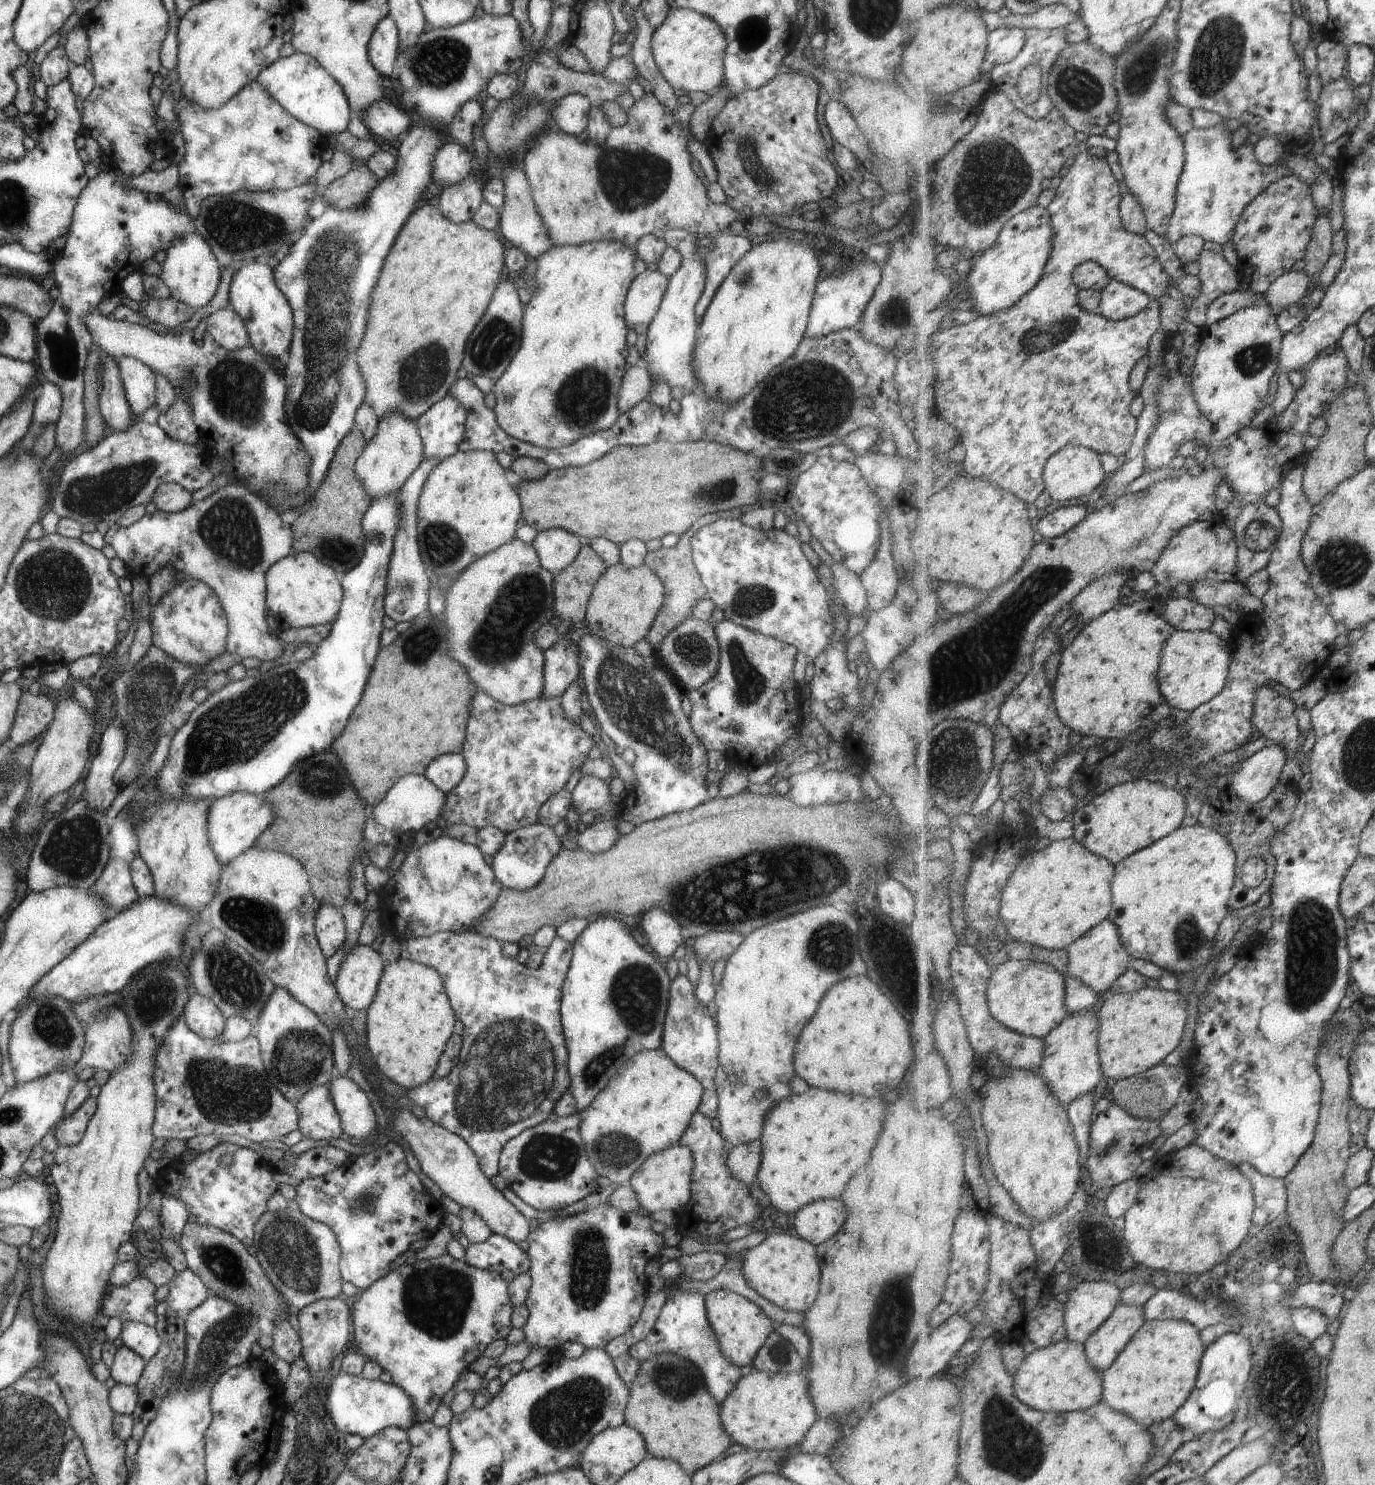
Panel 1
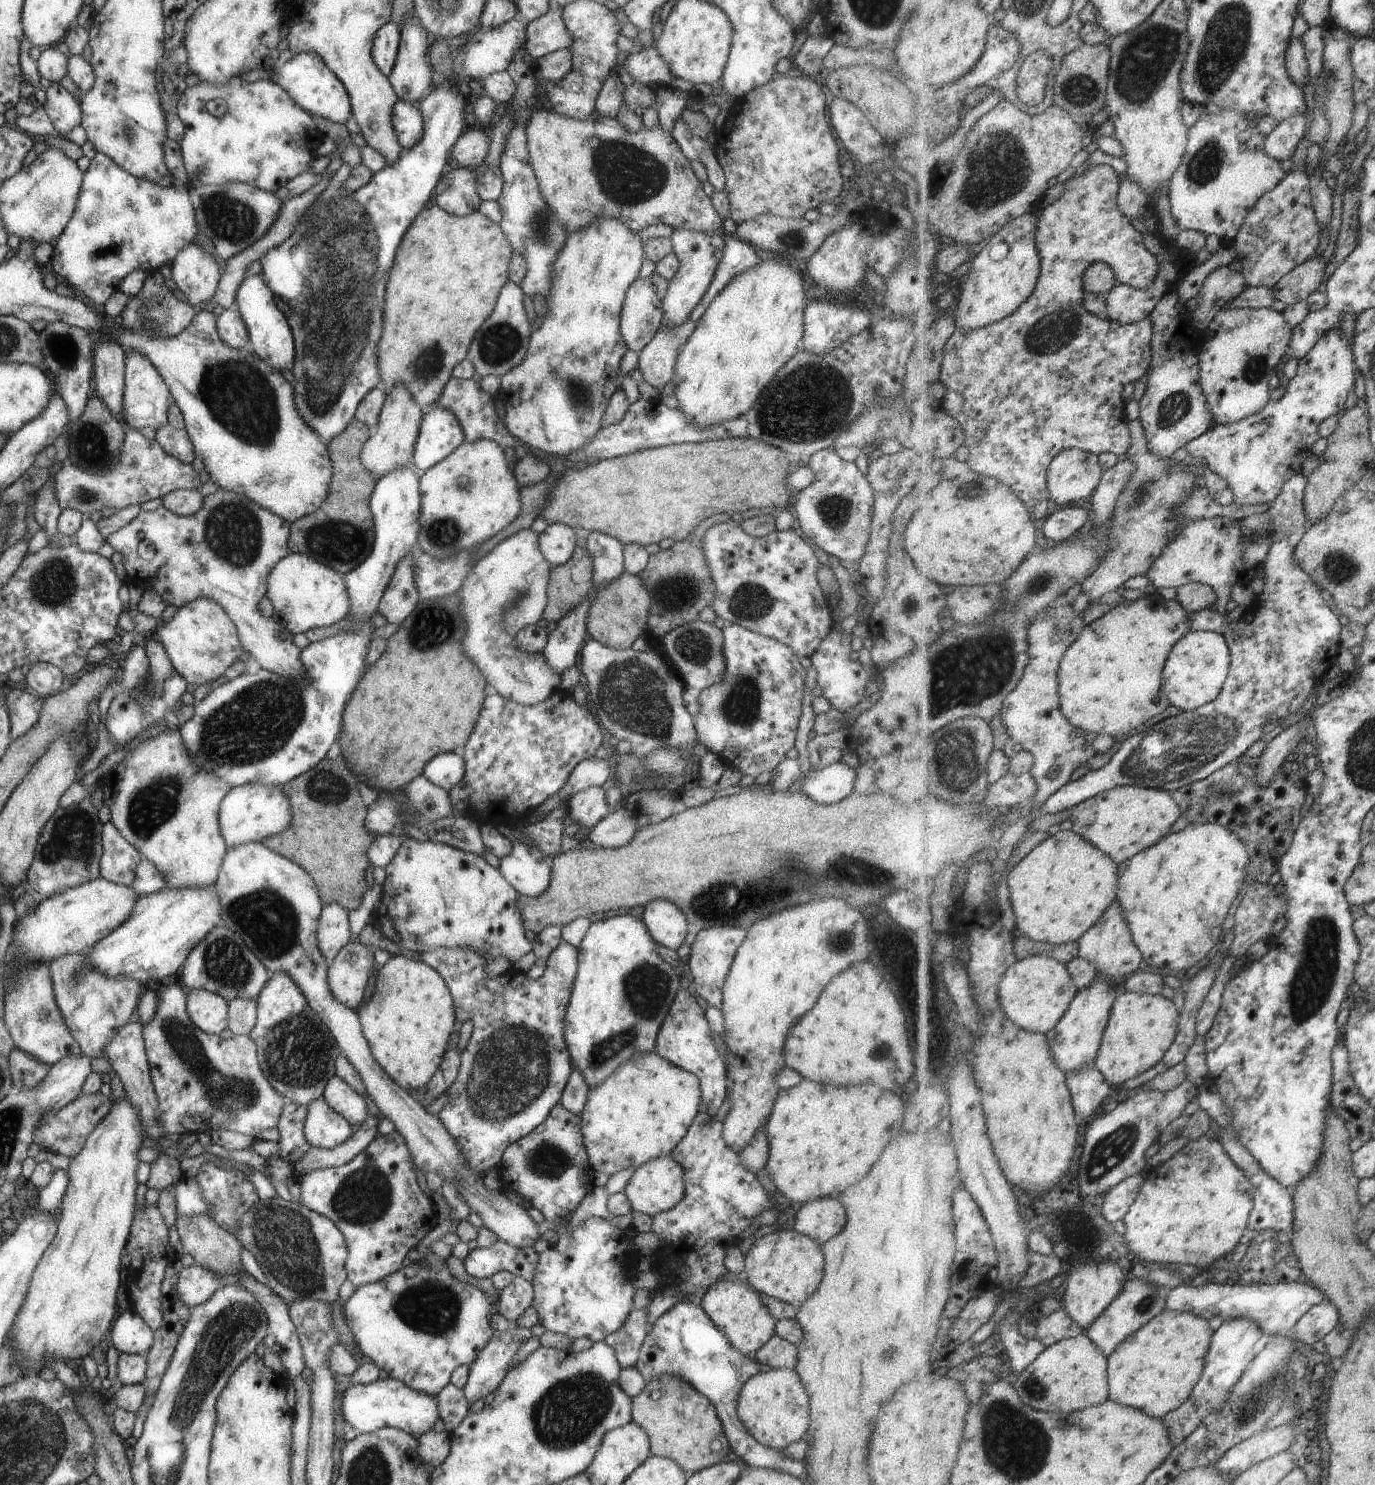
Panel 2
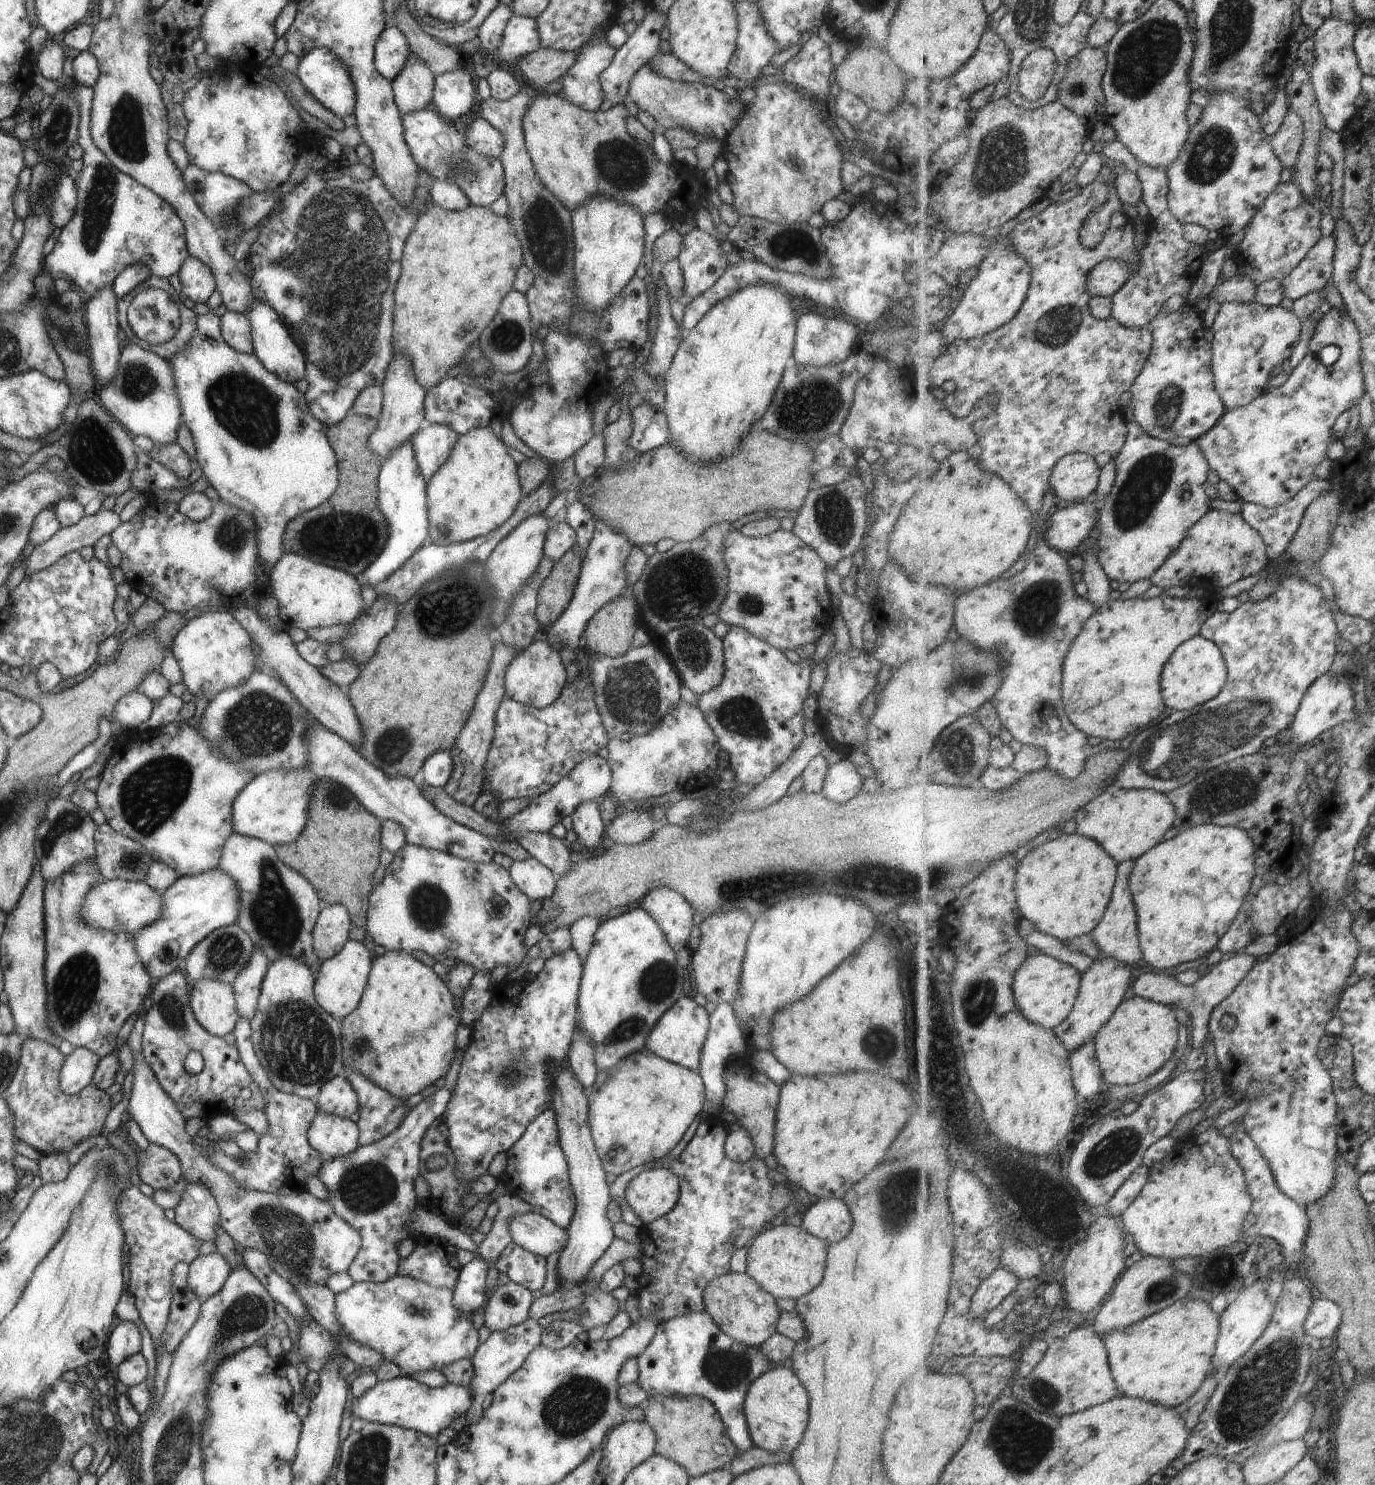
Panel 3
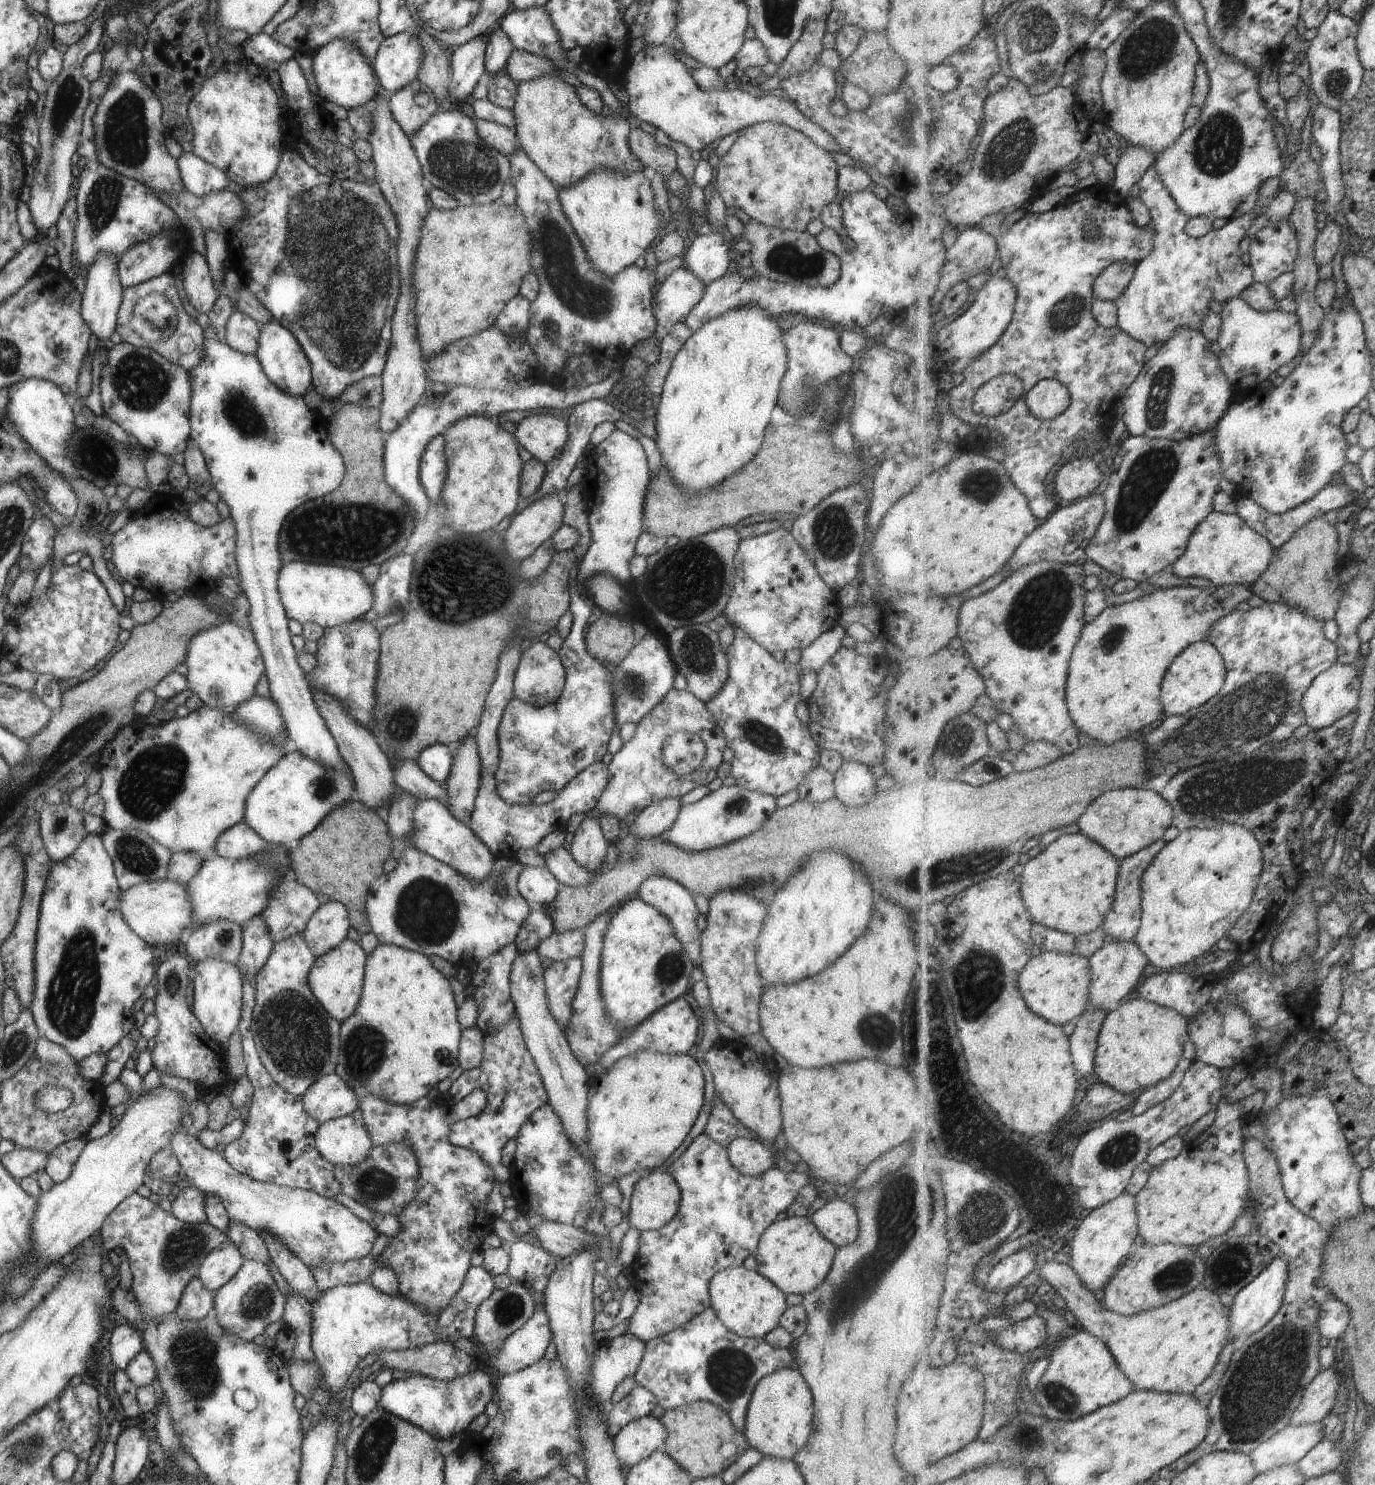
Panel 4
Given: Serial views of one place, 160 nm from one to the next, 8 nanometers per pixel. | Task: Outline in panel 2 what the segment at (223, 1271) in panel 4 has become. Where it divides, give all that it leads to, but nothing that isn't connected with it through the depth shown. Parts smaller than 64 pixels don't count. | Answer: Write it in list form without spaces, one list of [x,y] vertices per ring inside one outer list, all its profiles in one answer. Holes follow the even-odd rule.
[[[191,1265],[179,1272],[175,1292],[177,1292],[179,1300],[192,1309],[194,1306],[206,1302],[213,1292],[222,1288],[223,1283],[224,1281],[215,1276],[213,1272],[201,1268],[201,1266]]]

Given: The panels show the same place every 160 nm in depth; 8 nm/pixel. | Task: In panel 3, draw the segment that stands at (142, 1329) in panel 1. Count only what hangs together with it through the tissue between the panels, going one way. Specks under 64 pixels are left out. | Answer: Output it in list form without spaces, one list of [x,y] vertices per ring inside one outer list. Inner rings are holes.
[[[116,1320],[109,1330],[104,1351],[113,1366],[120,1365],[128,1356],[141,1350],[141,1336],[137,1325],[129,1321]]]

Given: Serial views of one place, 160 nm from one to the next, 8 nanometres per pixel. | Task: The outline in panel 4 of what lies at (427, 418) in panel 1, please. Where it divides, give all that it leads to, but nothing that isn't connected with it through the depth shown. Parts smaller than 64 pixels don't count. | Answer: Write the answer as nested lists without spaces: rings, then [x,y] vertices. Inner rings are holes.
[[[441,432],[425,445],[419,459],[419,482],[431,502],[435,502],[440,495],[446,477],[446,466],[444,432]]]

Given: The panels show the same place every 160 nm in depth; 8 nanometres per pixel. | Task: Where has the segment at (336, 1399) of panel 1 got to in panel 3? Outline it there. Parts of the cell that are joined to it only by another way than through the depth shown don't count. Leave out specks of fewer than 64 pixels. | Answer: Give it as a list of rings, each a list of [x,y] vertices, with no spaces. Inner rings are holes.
[[[400,1374],[390,1380],[376,1382],[359,1399],[353,1400],[352,1409],[355,1418],[362,1418],[366,1422],[397,1425],[436,1437],[439,1431],[447,1428],[454,1418],[464,1416],[472,1399],[470,1390],[465,1385],[447,1382],[443,1386],[428,1387]]]

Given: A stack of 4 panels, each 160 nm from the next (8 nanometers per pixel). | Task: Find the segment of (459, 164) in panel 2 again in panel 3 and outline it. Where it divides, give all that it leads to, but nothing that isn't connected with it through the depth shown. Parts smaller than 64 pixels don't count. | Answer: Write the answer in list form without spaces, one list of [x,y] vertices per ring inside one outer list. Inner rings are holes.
[[[481,117],[470,124],[464,132],[464,137],[475,152],[488,157],[499,157],[504,147],[501,133]]]

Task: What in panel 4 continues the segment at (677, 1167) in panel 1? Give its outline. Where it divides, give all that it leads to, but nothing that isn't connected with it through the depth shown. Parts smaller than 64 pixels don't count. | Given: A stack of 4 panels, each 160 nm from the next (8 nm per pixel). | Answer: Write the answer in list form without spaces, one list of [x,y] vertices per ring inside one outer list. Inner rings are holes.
[[[655,1169],[633,1185],[627,1212],[629,1227],[639,1232],[661,1228],[677,1212],[679,1201],[680,1190],[672,1176]]]

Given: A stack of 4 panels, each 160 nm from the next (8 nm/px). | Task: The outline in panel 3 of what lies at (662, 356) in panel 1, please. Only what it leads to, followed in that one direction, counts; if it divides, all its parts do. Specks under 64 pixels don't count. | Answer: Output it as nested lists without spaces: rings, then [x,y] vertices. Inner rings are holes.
[[[696,226],[689,233],[683,232],[681,248],[676,256],[682,270],[682,277],[684,278],[683,300],[680,299],[681,301],[687,302],[694,296],[701,294],[723,274],[727,266],[727,260],[725,259],[725,251],[721,249],[720,243],[717,237],[699,230]]]

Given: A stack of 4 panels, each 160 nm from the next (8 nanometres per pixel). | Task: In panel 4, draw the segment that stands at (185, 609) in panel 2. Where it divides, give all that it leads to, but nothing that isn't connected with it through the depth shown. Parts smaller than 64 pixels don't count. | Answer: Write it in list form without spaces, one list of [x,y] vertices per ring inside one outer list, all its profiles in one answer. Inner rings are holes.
[[[223,621],[198,632],[186,648],[186,679],[188,690],[197,694],[204,705],[212,709],[233,710],[239,703],[255,694],[255,685],[264,664],[261,651],[247,626],[232,621]]]

